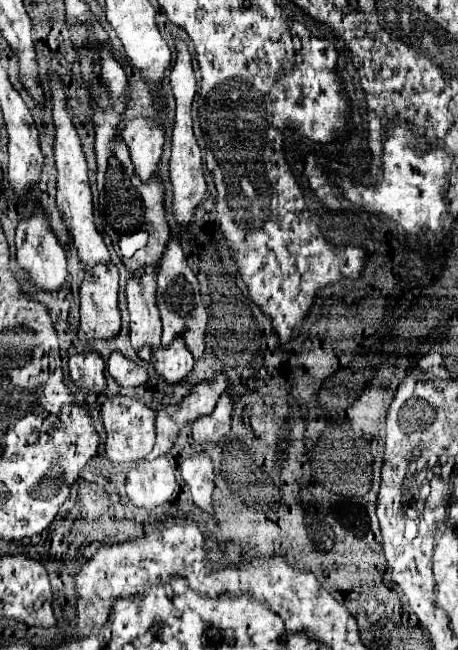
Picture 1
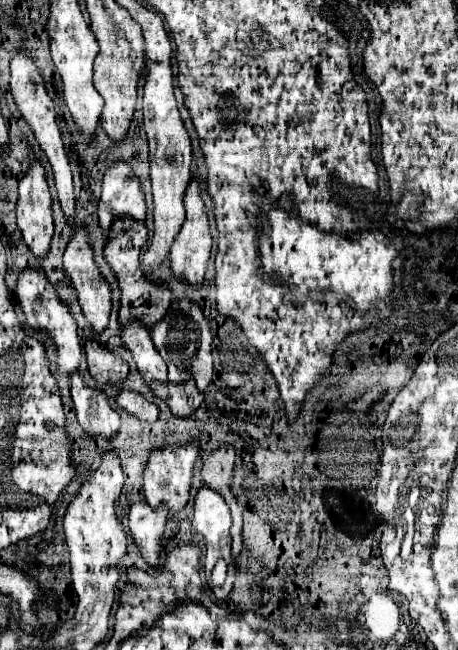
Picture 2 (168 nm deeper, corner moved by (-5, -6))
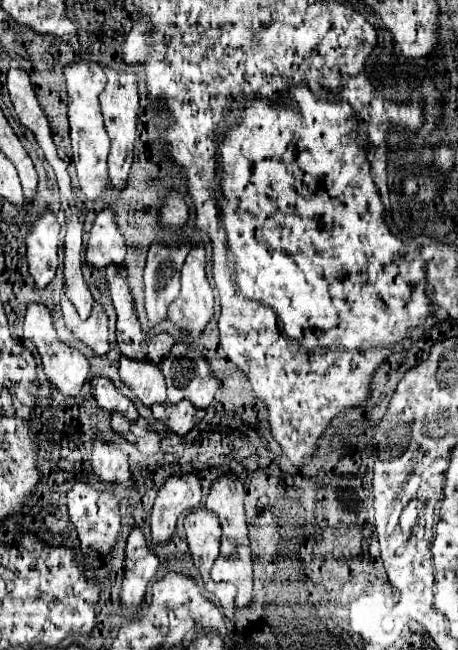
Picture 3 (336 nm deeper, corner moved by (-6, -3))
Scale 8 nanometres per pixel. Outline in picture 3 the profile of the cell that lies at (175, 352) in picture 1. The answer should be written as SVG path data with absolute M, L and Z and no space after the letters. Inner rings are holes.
M179 401L177 405L171 403L155 403L155 407L151 407L153 417L163 421L173 433L177 435L185 435L187 431L191 431L193 425L201 423L201 419L205 417L205 409L197 409L191 407L191 403Z

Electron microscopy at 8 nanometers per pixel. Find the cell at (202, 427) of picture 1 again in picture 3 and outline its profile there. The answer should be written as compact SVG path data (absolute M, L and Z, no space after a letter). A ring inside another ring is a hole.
M227 471L219 475L209 489L205 507L215 511L219 515L219 523L223 529L221 535L221 555L217 557L213 569L211 569L211 579L215 583L219 581L229 581L237 587L235 595L235 605L237 607L247 607L253 599L253 569L251 569L251 549L249 549L249 539L247 539L247 523L245 523L245 511L243 511L243 483L233 471Z

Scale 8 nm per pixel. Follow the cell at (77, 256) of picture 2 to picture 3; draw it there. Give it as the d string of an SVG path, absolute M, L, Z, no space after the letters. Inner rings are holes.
M63 293L61 295L61 311L63 311L65 325L95 355L105 355L109 351L109 343L107 343L107 315L105 315L105 311L103 311L103 307L101 307L99 301L93 303L91 315L87 319L79 319L79 313L75 311L75 307L71 307L71 301Z

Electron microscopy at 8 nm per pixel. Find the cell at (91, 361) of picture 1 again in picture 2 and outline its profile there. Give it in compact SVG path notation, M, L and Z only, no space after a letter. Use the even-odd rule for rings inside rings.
M74 374L72 380L72 400L78 422L90 438L112 440L120 430L118 408L110 404L102 390L92 390L84 386L82 376Z

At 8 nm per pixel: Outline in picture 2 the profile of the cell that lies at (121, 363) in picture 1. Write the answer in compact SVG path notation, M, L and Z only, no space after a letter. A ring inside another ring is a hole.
M118 390L116 394L116 404L120 408L124 408L126 412L130 412L132 416L136 416L140 422L146 424L154 424L158 420L158 406L150 404L148 400L144 400L140 394L130 392L130 390Z

